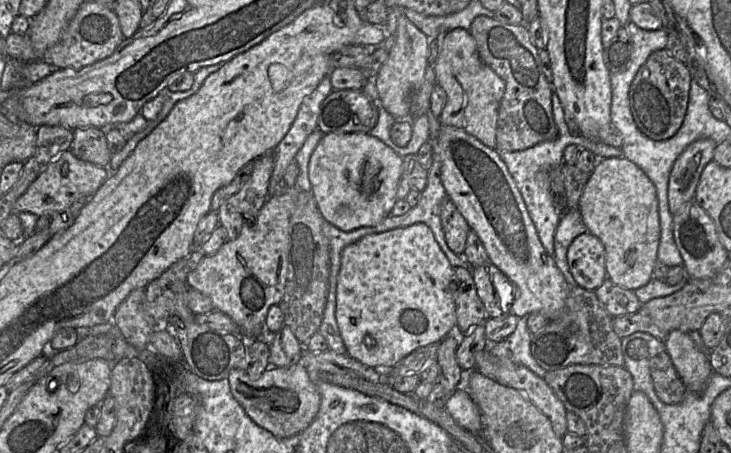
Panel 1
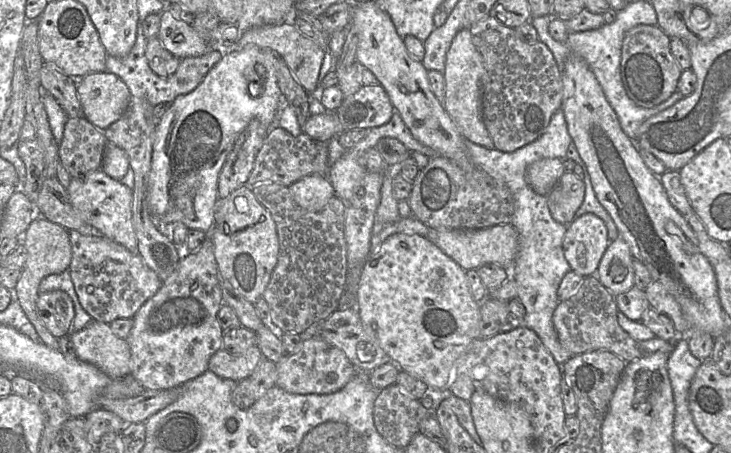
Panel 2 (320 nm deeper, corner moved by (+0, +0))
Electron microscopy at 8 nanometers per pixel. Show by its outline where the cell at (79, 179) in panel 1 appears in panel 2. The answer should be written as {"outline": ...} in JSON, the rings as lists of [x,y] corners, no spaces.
{"outline":[[[98,169],[81,178],[72,178],[66,191],[73,208],[86,223],[96,228],[104,237],[124,246],[132,253],[138,253],[132,220],[133,193],[130,187]]]}

